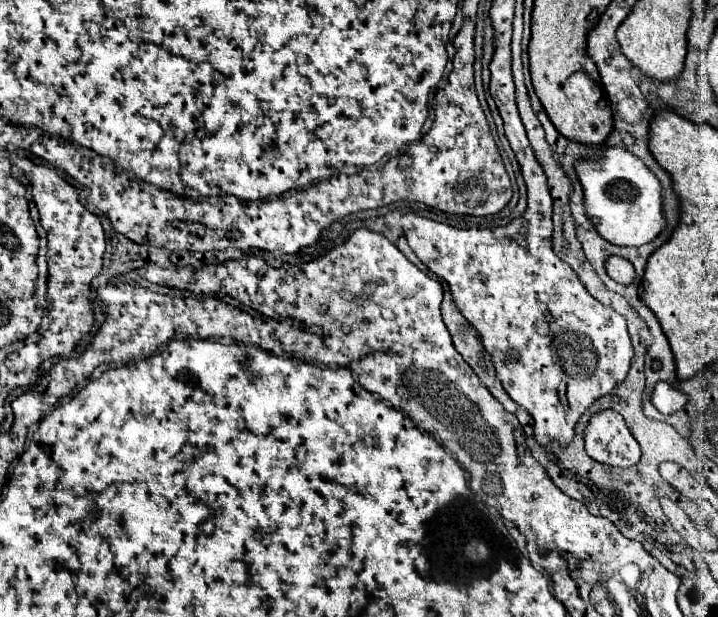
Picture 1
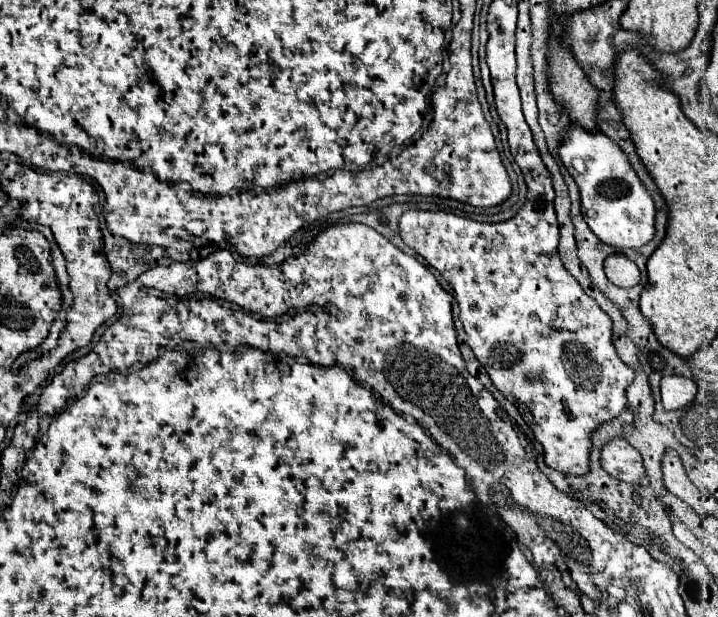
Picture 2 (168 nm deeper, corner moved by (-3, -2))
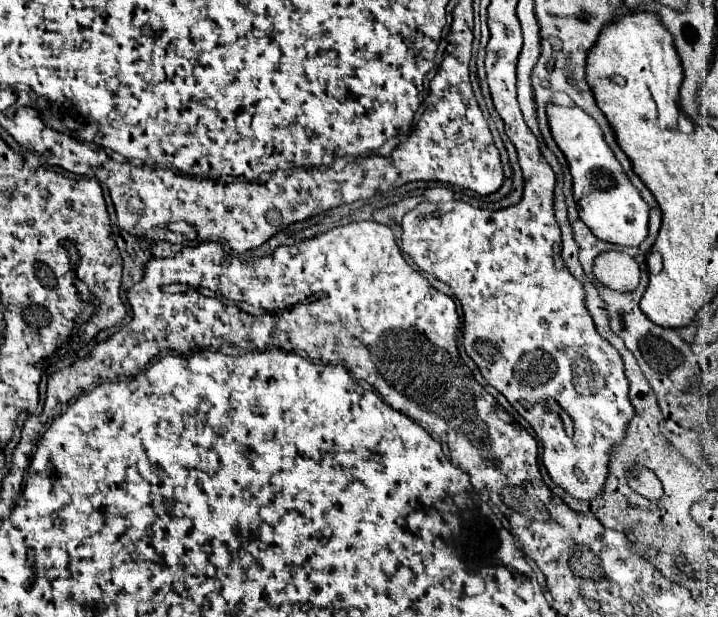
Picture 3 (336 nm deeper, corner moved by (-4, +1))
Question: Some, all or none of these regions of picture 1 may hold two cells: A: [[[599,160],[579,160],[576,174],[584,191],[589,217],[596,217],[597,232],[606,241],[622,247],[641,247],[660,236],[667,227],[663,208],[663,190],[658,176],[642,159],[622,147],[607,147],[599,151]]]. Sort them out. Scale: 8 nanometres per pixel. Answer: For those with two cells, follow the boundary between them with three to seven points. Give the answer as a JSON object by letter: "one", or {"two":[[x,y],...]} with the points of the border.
{"A":"one"}

